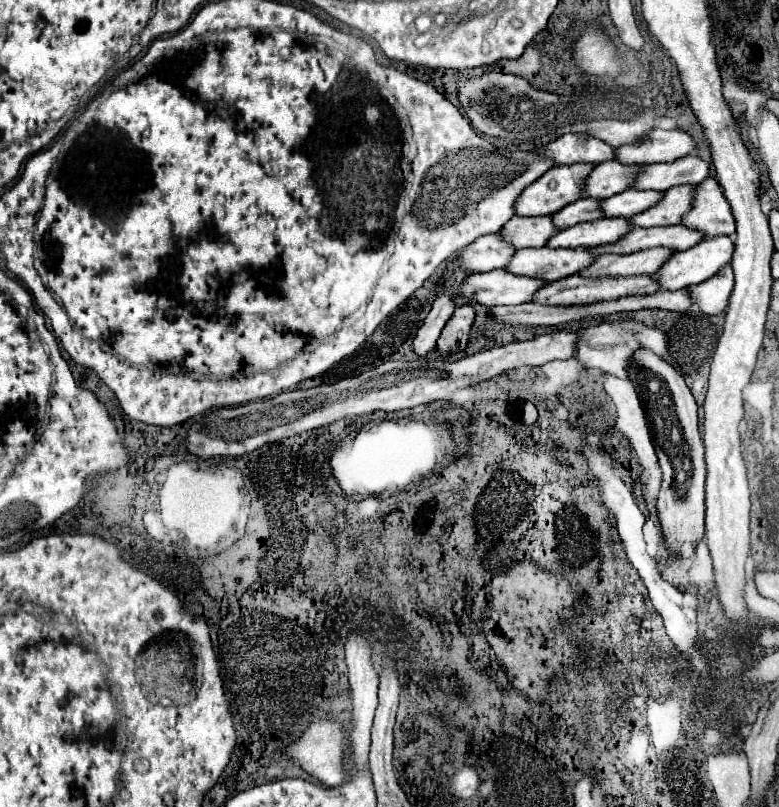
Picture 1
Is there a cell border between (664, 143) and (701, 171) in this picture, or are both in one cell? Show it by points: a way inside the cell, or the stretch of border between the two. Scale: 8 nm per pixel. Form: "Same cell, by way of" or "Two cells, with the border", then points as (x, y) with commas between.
Two cells, with the border (642, 167), (644, 164), (673, 162), (677, 159), (682, 159), (683, 157), (689, 156), (690, 154), (696, 153)

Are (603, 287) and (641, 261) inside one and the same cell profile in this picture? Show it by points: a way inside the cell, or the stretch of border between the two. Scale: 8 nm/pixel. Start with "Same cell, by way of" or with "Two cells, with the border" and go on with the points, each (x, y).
Two cells, with the border (577, 274), (586, 278), (632, 277), (639, 275), (653, 276)

